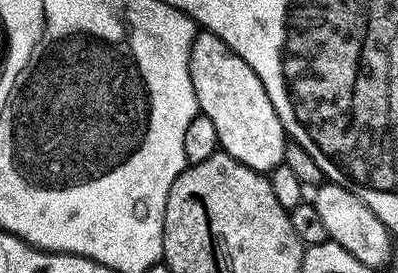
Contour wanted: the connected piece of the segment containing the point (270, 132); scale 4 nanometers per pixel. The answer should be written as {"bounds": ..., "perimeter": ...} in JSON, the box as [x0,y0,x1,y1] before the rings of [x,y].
{"bounds":[190,29,286,172],"perimeter":[[[205,29],[197,33],[190,48],[190,80],[194,84],[199,113],[210,116],[214,129],[218,131],[220,150],[223,153],[234,156],[234,160],[246,164],[251,170],[261,172],[271,172],[274,167],[283,163],[286,145],[284,125],[278,120],[278,112],[274,112],[270,96],[266,96],[262,80],[258,80],[254,68],[250,68],[250,64],[246,64],[242,56],[238,56],[218,36]]]}

